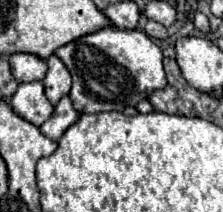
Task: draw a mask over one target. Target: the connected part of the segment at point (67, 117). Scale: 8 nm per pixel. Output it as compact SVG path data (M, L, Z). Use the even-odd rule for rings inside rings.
M64 96L64 98L56 104L52 116L40 126L40 132L42 132L46 138L50 138L50 140L56 142L56 140L78 120L78 116L80 116L80 114L72 108L72 100L68 100L68 96Z

